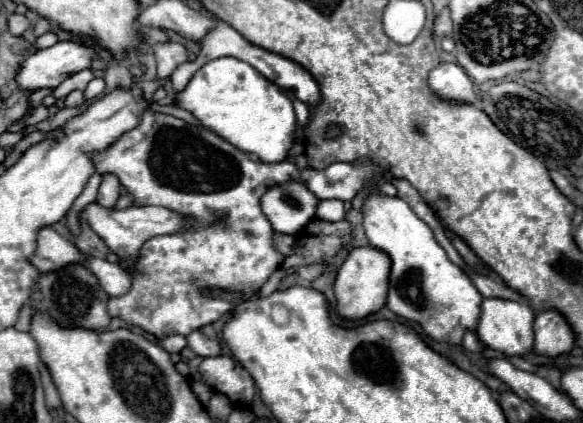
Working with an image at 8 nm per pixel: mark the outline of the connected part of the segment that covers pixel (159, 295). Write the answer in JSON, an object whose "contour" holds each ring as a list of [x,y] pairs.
{"contour":[[[144,111],[134,129],[126,131],[102,153],[94,153],[92,161],[96,173],[118,175],[124,189],[132,195],[134,205],[160,205],[190,219],[190,225],[180,233],[148,239],[140,249],[138,263],[128,269],[132,275],[132,289],[126,295],[110,297],[108,301],[108,313],[112,317],[138,325],[156,337],[176,333],[190,335],[194,329],[218,321],[234,309],[236,301],[214,297],[210,289],[238,293],[246,301],[258,293],[268,277],[282,265],[284,255],[274,249],[274,229],[260,211],[260,197],[266,189],[290,179],[306,181],[318,199],[340,201],[352,201],[362,185],[392,181],[398,189],[398,197],[402,197],[434,231],[434,237],[448,259],[458,267],[468,269],[448,239],[446,229],[422,201],[418,191],[404,179],[392,179],[390,175],[380,173],[370,161],[334,163],[324,171],[298,171],[296,165],[288,161],[268,165],[252,161],[244,151],[236,149],[210,129],[192,127],[172,115],[152,111]]]}

